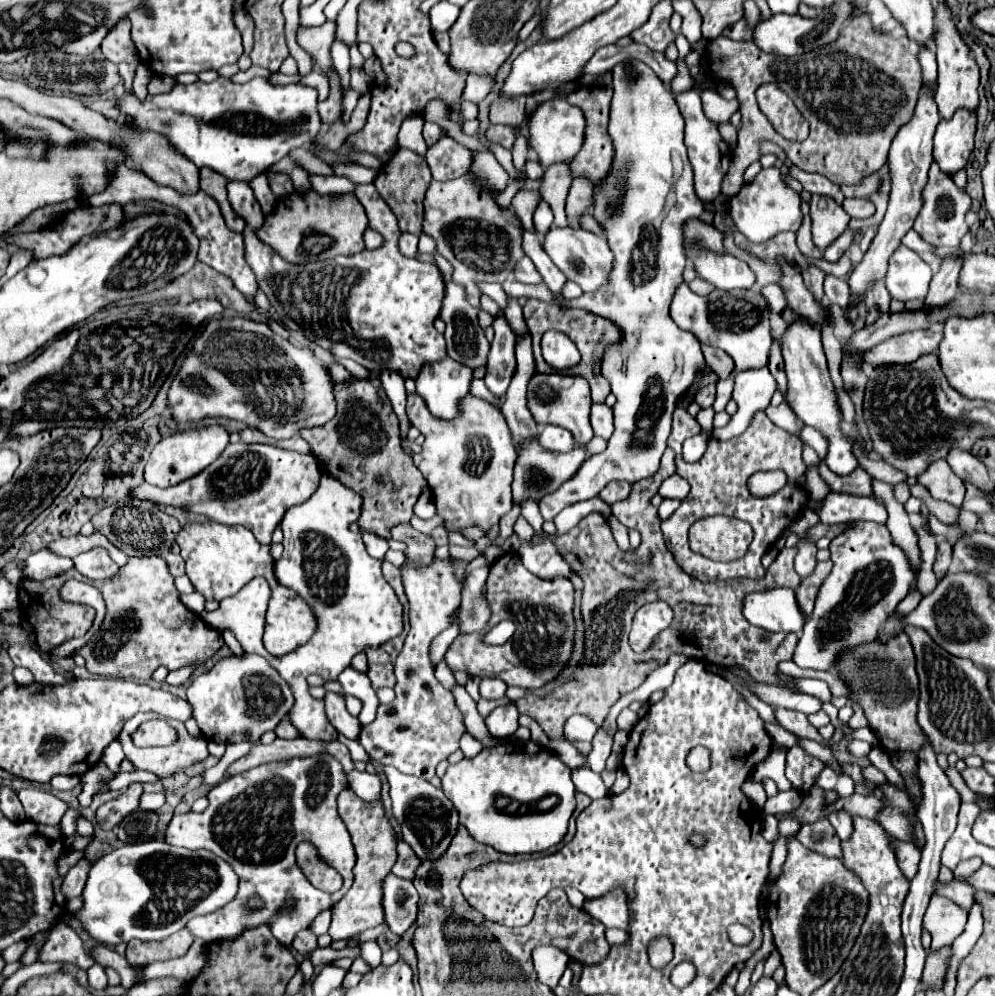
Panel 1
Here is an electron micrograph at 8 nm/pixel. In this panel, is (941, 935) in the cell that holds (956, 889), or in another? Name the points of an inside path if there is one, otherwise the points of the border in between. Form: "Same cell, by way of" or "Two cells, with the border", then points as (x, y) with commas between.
Two cells, with the border (933, 895), (947, 897), (947, 899), (951, 899), (955, 903), (957, 903), (957, 905), (960, 905), (961, 909), (965, 909), (966, 912), (969, 912)

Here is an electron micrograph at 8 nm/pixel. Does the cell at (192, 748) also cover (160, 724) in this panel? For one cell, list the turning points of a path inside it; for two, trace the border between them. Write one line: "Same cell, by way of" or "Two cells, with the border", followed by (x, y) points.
Two cells, with the border (166, 719), (168, 724), (171, 727), (173, 727), (173, 729), (175, 729), (177, 733)

